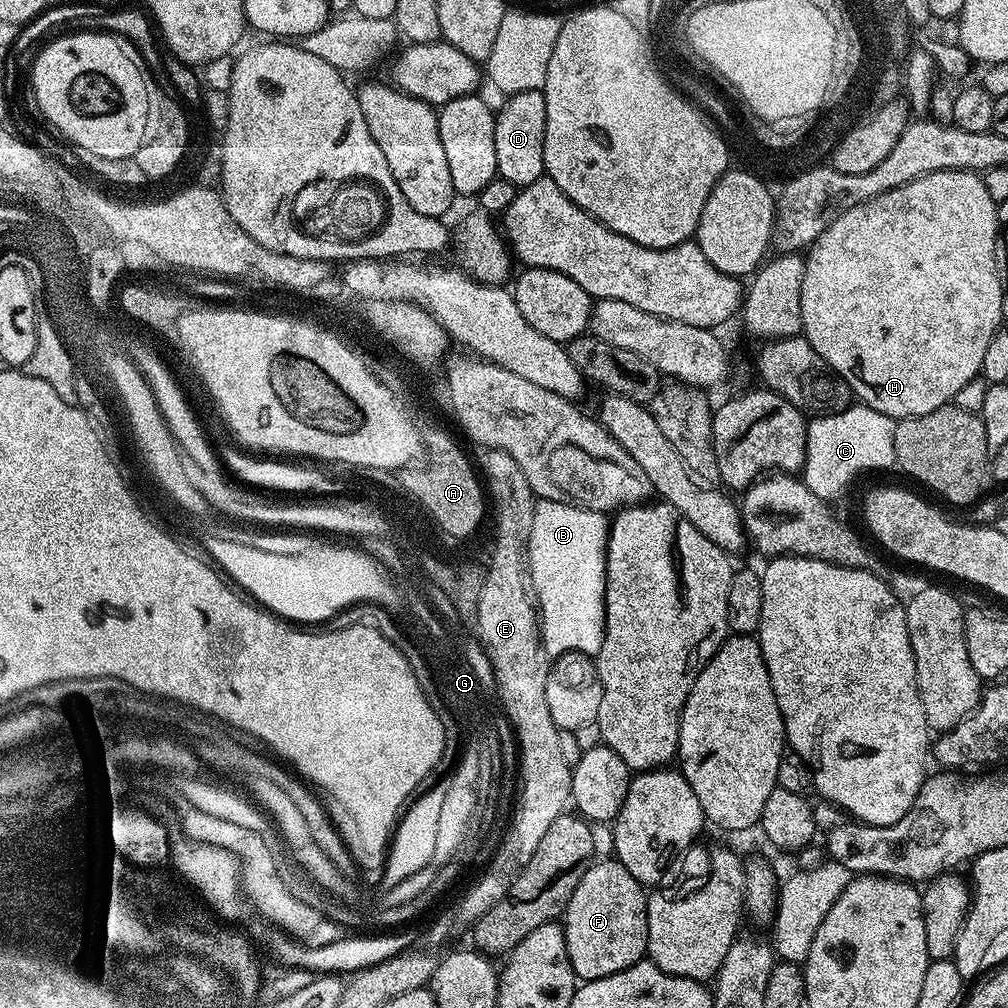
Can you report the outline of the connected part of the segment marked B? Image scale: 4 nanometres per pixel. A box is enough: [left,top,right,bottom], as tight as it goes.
[528,499,610,658]

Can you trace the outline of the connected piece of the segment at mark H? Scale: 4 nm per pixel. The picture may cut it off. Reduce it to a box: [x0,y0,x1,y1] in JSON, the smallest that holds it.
[802,172,1002,421]

